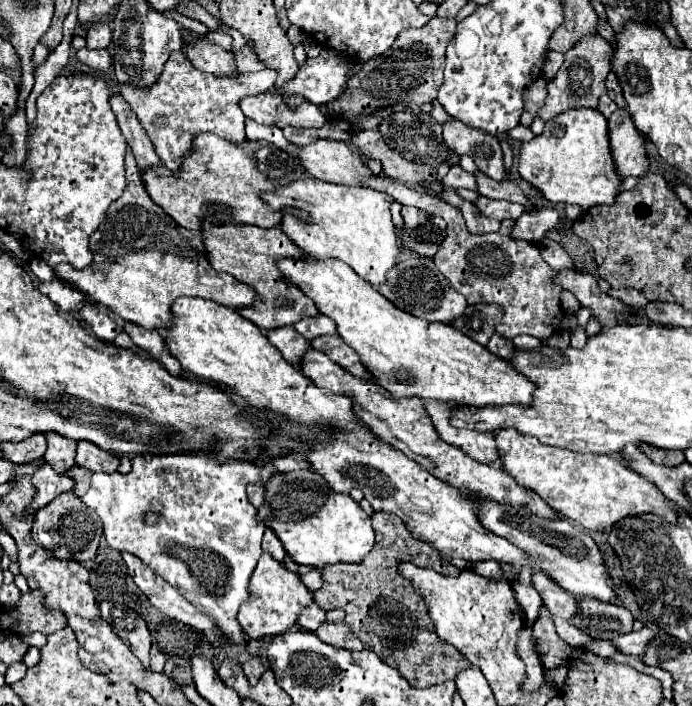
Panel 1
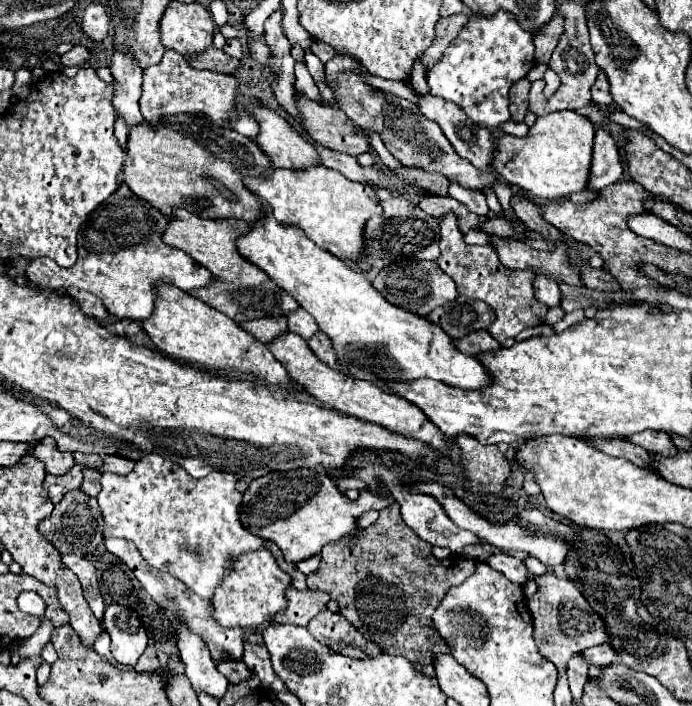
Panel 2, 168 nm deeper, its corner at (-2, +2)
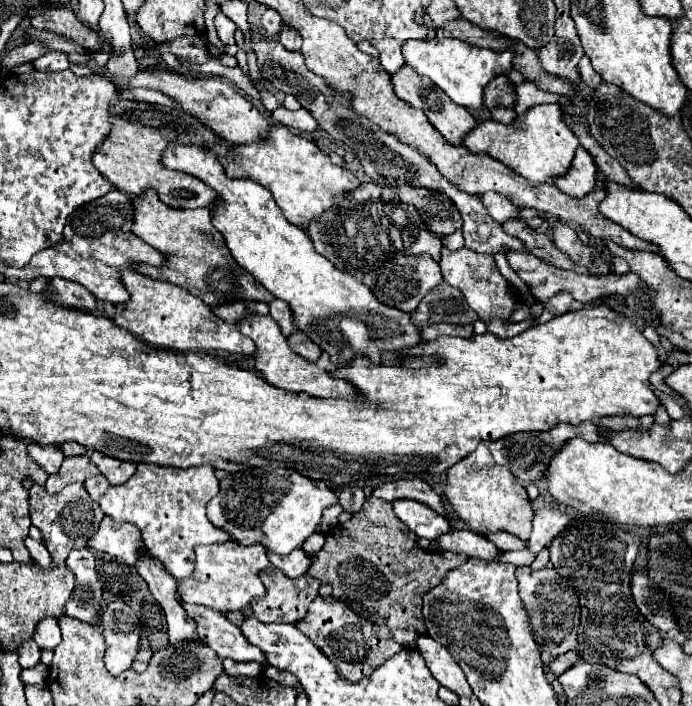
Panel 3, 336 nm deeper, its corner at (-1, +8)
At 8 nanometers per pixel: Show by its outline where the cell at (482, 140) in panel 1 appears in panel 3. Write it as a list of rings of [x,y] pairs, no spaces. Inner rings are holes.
[[[403,66],[399,72],[391,74],[391,82],[393,82],[395,94],[397,94],[403,102],[411,104],[413,108],[423,110],[425,116],[429,118],[429,122],[443,134],[443,138],[445,138],[449,144],[453,144],[453,146],[463,146],[463,138],[467,136],[467,132],[477,126],[477,120],[469,114],[467,108],[455,104],[455,102],[453,102],[447,94],[443,94],[429,78],[419,76],[411,66]]]

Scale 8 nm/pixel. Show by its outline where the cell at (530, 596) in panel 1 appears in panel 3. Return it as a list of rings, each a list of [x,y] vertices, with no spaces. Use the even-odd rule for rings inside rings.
[[[539,508],[535,512],[533,518],[533,532],[531,538],[527,542],[527,546],[531,548],[531,552],[537,556],[559,532],[561,528],[567,524],[567,516],[561,514],[559,510],[547,510],[547,508]]]

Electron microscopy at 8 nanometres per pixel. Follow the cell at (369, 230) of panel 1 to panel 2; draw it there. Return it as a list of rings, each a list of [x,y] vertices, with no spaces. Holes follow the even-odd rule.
[[[322,164],[302,170],[272,168],[262,176],[246,178],[244,186],[270,204],[278,222],[298,226],[312,242],[332,252],[340,260],[352,260],[360,256],[360,250],[364,250],[362,230],[368,216],[382,214],[378,198],[370,186],[352,182],[340,176],[340,172],[330,170]]]

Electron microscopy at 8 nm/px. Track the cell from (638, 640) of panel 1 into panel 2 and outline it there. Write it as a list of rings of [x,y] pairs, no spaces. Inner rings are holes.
[[[600,644],[600,646],[588,648],[582,652],[582,658],[588,664],[596,664],[596,666],[608,666],[608,664],[618,662],[618,654],[612,650],[610,644]]]

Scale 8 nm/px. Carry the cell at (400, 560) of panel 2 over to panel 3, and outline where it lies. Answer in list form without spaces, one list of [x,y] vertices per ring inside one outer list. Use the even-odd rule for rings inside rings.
[[[367,498],[365,504],[353,518],[345,524],[337,524],[325,534],[325,546],[311,558],[311,566],[307,570],[307,576],[317,578],[321,584],[331,584],[333,588],[333,598],[347,604],[355,614],[367,618],[369,622],[375,624],[385,624],[391,630],[391,636],[395,642],[399,642],[403,648],[417,650],[415,642],[419,636],[427,634],[425,624],[423,624],[423,614],[421,614],[421,604],[423,596],[427,590],[433,590],[443,582],[447,572],[451,568],[457,568],[459,564],[467,562],[469,558],[465,554],[455,554],[455,552],[427,552],[419,548],[417,536],[407,530],[399,518],[393,512],[391,502],[381,500],[381,498]]]

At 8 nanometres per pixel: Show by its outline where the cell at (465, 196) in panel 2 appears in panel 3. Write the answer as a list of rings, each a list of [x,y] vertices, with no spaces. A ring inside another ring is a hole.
[[[487,192],[481,194],[481,202],[487,206],[487,212],[491,214],[493,220],[497,222],[505,222],[509,218],[517,218],[517,208],[503,196],[497,196],[495,192]]]

